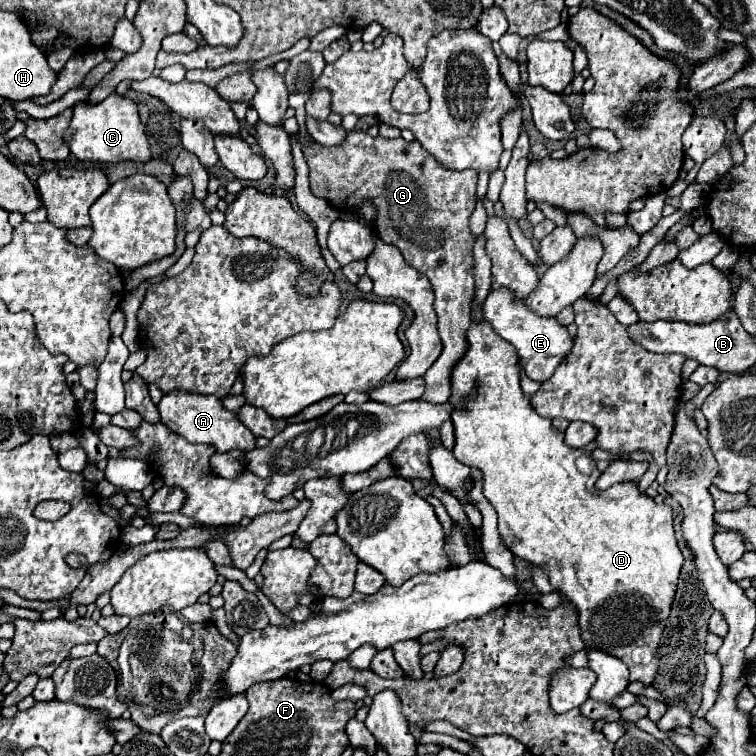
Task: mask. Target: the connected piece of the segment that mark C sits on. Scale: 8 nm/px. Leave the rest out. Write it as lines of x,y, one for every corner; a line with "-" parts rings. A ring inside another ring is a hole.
115,92
99,104
77,102
73,106
73,118
67,132
63,134
63,140
67,142
71,154
81,162
101,162
101,164
117,164
123,160
149,162
153,156
135,102
125,96
119,98

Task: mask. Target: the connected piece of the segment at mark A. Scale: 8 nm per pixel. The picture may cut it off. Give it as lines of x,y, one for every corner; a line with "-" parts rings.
171,392
165,394
159,402
159,414
161,422
169,426
173,432
181,434
189,442
197,444
211,444
217,452
229,452
229,450
251,450
255,446
255,436
239,422
237,414
225,410
223,402
215,396
195,396
189,392

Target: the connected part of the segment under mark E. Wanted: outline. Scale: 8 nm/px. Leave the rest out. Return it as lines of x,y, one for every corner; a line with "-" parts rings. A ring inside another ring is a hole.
493,290
483,302
483,316
493,326
495,334
511,342
519,356
521,370
535,382
545,382
553,376
555,366
559,366
573,348
573,336
555,318
545,318
531,312
523,302
513,302
511,290

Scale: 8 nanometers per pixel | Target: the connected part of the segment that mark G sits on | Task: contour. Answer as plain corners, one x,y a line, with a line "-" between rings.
351,130
343,144
335,148
309,142
301,134
299,144
309,166
313,196
327,200
337,210
347,208
349,212
357,212
369,200
377,210
375,234
385,244
399,248
405,262
429,278
435,292
437,330
443,352
423,376
425,392
421,400
431,404
447,402
451,394
449,374
467,350
465,332
471,324
471,300
475,294
473,244
477,236
469,230
469,216
475,210
477,172
443,168
419,142
371,138
359,130

